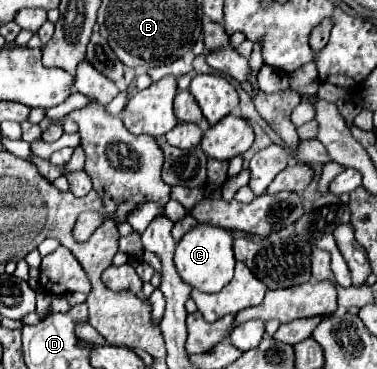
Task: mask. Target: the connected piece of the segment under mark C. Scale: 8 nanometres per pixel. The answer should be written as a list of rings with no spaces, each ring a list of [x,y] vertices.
[[[197,224],[191,228],[175,248],[175,266],[179,276],[201,292],[219,292],[233,278],[233,236],[213,224]]]

